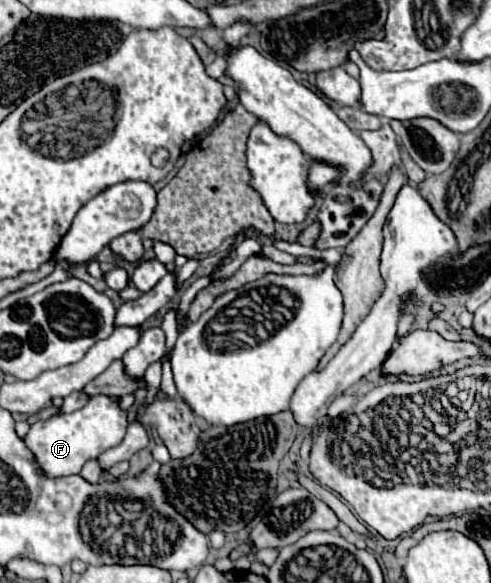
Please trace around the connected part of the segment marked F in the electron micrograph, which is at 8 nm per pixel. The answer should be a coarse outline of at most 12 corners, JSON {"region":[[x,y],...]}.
{"region":[[106,395],[34,423],[24,441],[48,477],[80,473],[124,439]]}

